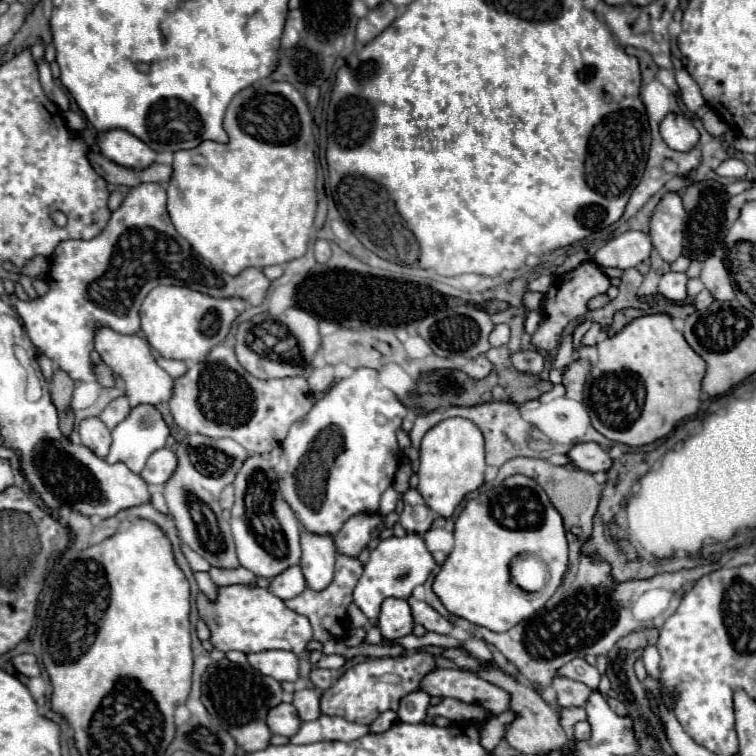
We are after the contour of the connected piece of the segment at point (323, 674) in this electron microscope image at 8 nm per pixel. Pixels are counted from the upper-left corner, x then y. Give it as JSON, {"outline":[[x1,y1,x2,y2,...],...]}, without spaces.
{"outline":[[313,667,313,669,311,669,311,673,309,673,309,681,311,681,317,689,325,691,325,689,331,685,331,671,329,671,329,669]]}

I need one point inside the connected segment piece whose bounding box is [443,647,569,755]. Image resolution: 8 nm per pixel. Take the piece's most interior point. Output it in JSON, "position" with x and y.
{"position":[536,728]}

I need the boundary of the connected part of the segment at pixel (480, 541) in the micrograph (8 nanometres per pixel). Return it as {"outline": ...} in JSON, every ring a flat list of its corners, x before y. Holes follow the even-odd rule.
{"outline":[[513,475,495,489,471,499,457,517,453,535,455,547,441,565,441,571,433,581,433,591,451,615,491,631,509,631,521,619,527,619,543,607,559,587,567,569,567,539,561,515,557,515,557,509,549,503,545,491,525,475],[497,519,535,519,537,525,533,529,511,529],[521,553,539,555,547,563,551,585,537,593,527,593,509,581,509,563]]}

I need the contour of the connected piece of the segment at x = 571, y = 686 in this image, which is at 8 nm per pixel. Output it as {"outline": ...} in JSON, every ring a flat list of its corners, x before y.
{"outline":[[555,677,553,687,557,691,559,707,585,707,589,701,589,695,593,693,591,687,565,677]]}

